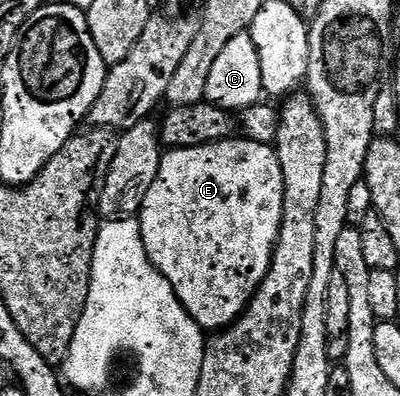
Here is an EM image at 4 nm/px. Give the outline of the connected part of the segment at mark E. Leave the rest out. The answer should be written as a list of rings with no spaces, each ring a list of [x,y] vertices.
[[[235,136],[225,138],[222,142],[197,146],[196,148],[184,148],[183,150],[167,149],[162,156],[160,172],[156,172],[156,180],[152,180],[152,188],[148,188],[148,196],[144,196],[144,204],[140,211],[142,223],[142,243],[150,257],[150,263],[172,284],[180,304],[196,320],[196,324],[206,332],[221,332],[231,326],[242,311],[250,303],[250,297],[258,291],[258,285],[264,280],[264,276],[270,267],[270,261],[274,255],[274,246],[278,243],[278,233],[282,223],[284,212],[284,176],[280,168],[278,151],[274,146],[256,144],[248,136]]]

